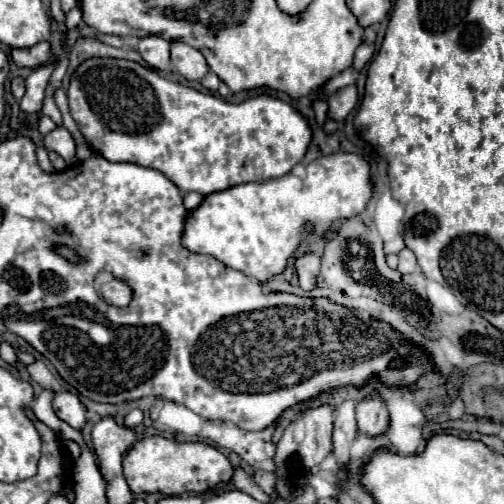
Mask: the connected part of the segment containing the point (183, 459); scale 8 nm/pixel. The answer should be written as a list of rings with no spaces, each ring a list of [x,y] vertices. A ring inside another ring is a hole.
[[[146,437],[136,441],[124,455],[122,467],[126,483],[136,495],[202,493],[220,481],[230,481],[232,477],[232,463],[216,447],[206,443],[176,443],[164,437]]]

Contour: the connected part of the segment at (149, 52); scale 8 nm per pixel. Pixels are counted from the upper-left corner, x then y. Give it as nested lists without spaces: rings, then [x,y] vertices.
[[[144,37],[138,41],[140,55],[144,57],[144,61],[158,69],[158,71],[170,71],[172,63],[170,63],[170,41],[162,39],[162,37]]]

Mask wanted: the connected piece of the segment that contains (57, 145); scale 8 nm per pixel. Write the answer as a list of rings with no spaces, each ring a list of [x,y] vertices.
[[[56,127],[54,131],[50,131],[50,133],[44,137],[44,147],[46,147],[48,151],[60,153],[60,155],[68,161],[68,167],[80,163],[78,157],[76,157],[76,143],[74,143],[72,135],[70,135],[64,127]]]

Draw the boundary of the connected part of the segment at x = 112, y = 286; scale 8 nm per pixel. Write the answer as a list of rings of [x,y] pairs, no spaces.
[[[112,279],[104,283],[100,287],[100,293],[104,301],[108,301],[114,307],[126,307],[132,301],[132,289],[128,289],[128,285],[124,285],[124,281],[120,279]]]

